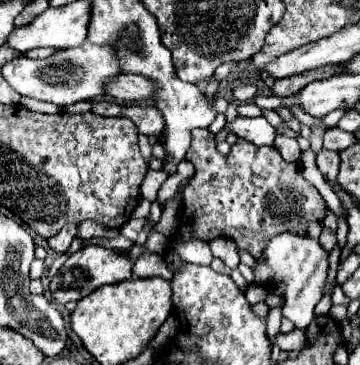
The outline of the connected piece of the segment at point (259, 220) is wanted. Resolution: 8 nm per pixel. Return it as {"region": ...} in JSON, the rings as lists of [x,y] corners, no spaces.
{"region":[[[196,129],[192,131],[192,151],[188,151],[188,161],[196,165],[196,175],[182,191],[182,221],[176,229],[176,235],[172,237],[174,245],[192,239],[210,243],[218,237],[230,237],[236,243],[238,251],[248,251],[254,259],[260,259],[272,235],[284,231],[306,235],[310,221],[322,221],[328,215],[328,205],[324,197],[302,177],[298,163],[284,161],[276,147],[256,147],[250,141],[238,139],[232,151],[224,157],[214,149],[214,135],[208,129]]]}

